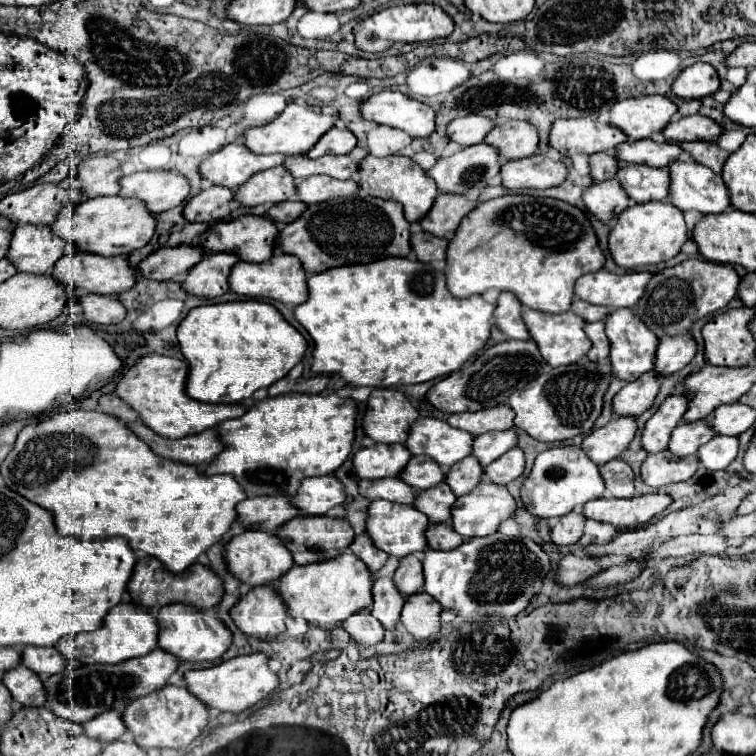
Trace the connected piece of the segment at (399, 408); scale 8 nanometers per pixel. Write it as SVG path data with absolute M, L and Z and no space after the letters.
M378 388L368 398L364 432L374 442L406 442L410 426L418 420L418 416L418 410L404 392L394 388Z

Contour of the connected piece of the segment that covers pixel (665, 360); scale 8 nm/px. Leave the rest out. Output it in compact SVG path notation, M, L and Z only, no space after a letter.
M690 330L686 334L662 338L656 360L654 360L654 370L658 370L658 374L662 374L662 376L682 370L696 356L696 348L698 346L696 346L696 340Z

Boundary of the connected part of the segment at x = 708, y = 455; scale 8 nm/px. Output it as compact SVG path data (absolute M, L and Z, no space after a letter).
M714 436L698 450L702 466L708 470L724 470L738 454L738 436Z

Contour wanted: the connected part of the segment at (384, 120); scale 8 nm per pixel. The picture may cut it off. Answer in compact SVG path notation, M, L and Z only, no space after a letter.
M384 90L362 102L366 120L392 126L416 138L426 138L434 132L436 112L424 102L418 102L398 90Z

